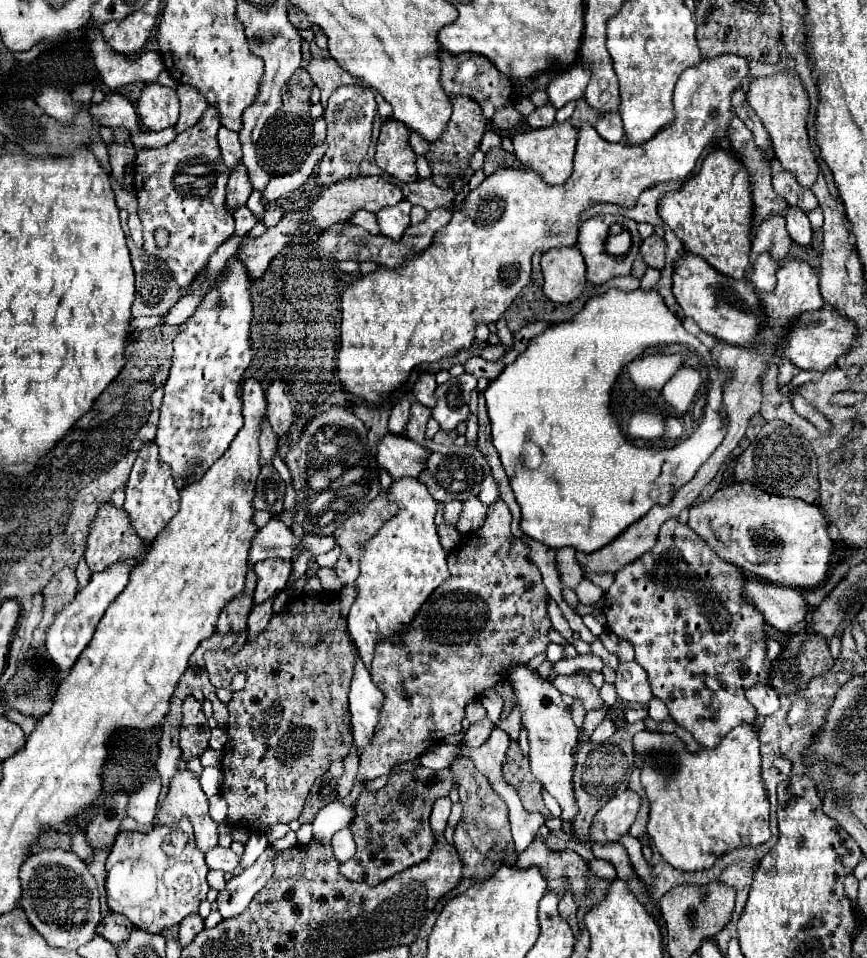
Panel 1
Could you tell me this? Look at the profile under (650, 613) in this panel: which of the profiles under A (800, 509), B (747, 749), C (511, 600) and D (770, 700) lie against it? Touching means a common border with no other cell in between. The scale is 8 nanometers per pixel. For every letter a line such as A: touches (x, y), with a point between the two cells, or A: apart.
A: touches (715, 551)
B: touches (729, 731)
C: apart
D: touches (748, 700)

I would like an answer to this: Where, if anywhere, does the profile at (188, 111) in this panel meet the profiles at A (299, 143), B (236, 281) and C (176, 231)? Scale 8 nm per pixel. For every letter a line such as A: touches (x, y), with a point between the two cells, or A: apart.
A: apart
B: apart
C: touches (195, 123)

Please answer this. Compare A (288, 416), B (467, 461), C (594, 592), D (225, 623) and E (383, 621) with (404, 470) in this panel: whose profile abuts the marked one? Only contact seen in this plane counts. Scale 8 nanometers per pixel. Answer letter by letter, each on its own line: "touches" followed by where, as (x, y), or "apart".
A: apart
B: touches (425, 465)
C: apart
D: apart
E: touches (406, 476)

